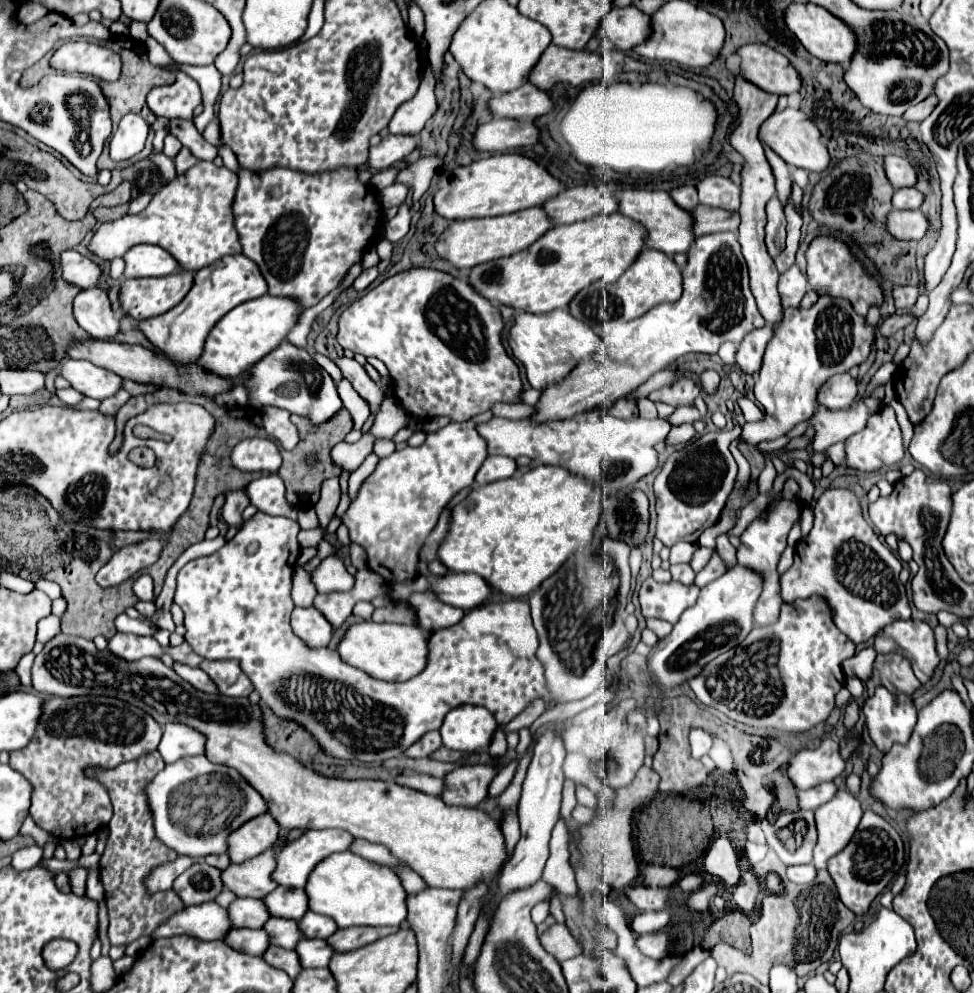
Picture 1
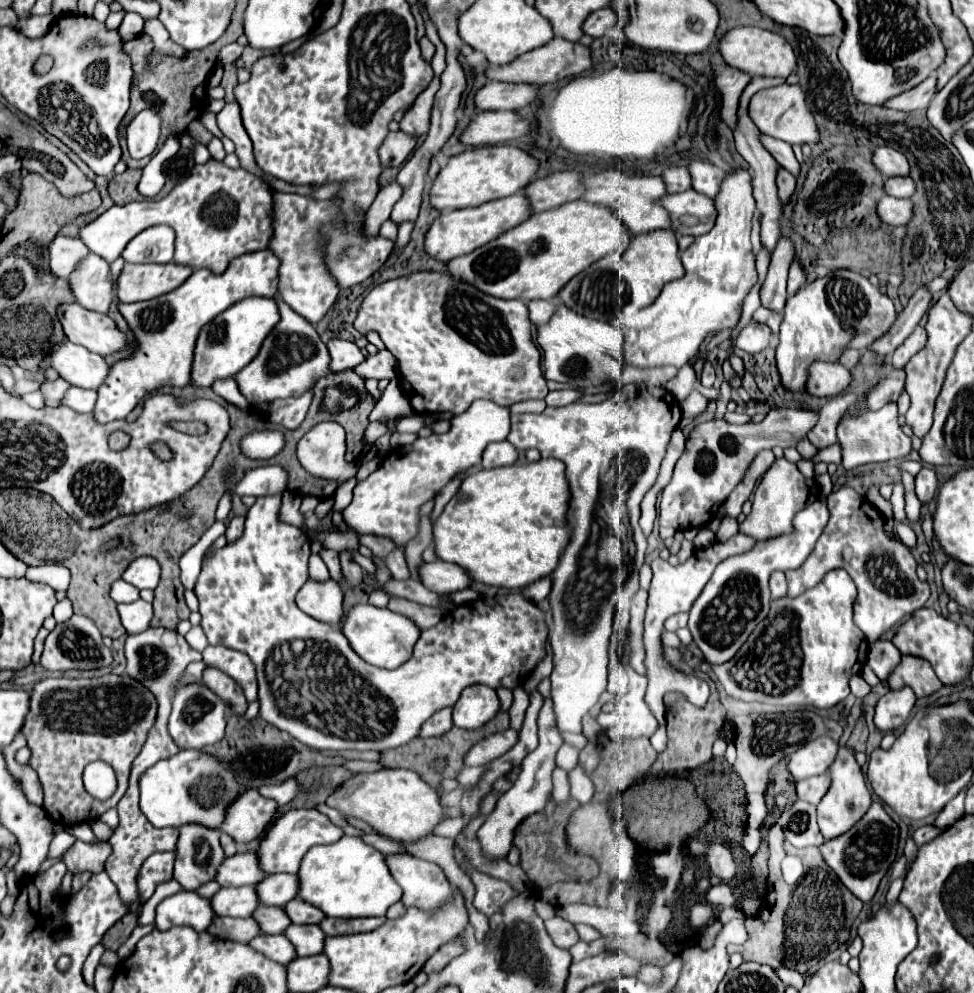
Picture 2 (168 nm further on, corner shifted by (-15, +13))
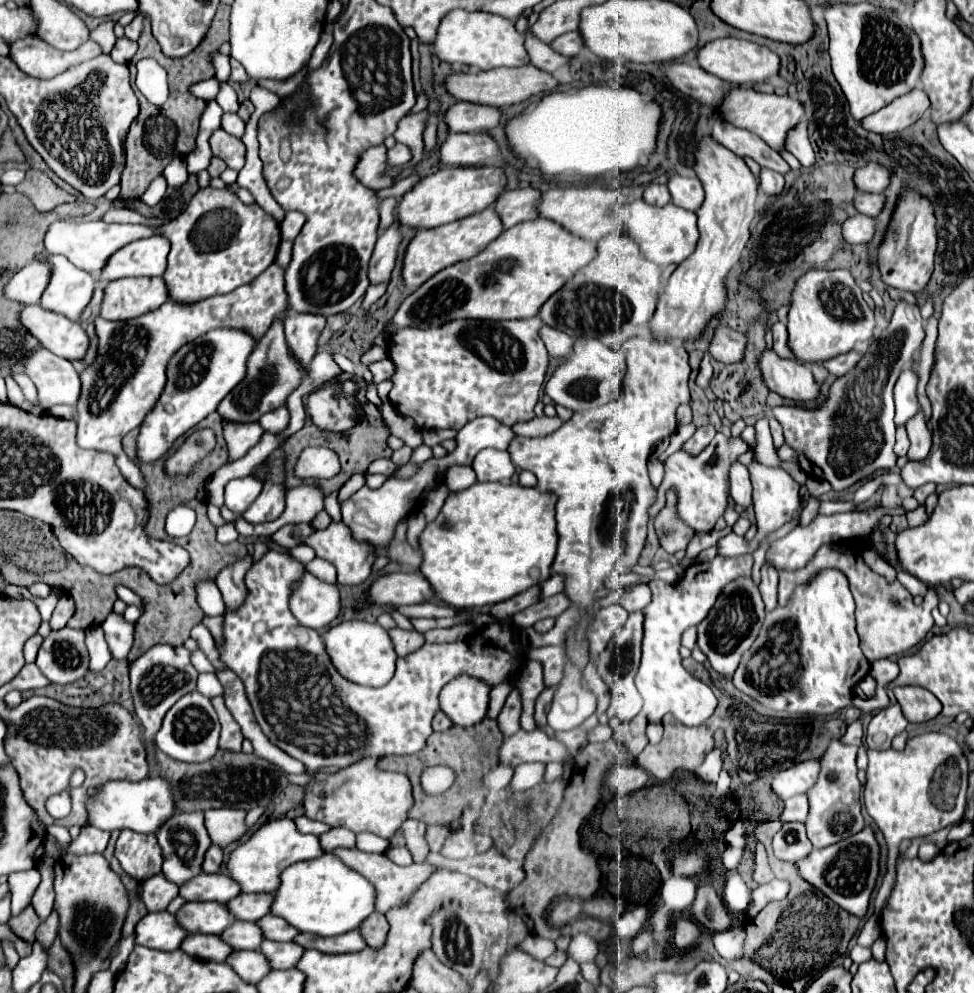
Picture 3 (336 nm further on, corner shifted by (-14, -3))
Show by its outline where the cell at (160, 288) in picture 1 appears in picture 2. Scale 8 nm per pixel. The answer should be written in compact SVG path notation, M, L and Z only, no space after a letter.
M125 264L119 280L117 280L117 298L121 302L141 302L141 300L151 300L151 298L159 298L163 294L173 292L175 288L179 288L189 276L193 274L191 266L183 266L183 264Z

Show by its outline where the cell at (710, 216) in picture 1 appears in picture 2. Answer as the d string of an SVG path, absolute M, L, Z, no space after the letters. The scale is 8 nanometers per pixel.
M687 190L683 194L669 194L663 198L663 206L669 210L673 220L673 232L677 236L691 234L701 236L709 232L717 218L717 208L713 198L701 192Z

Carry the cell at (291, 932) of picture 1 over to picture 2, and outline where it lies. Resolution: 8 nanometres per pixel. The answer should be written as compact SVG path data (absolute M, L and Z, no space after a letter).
M265 906L259 908L253 916L259 920L259 926L263 928L263 934L283 934L291 926L291 918L287 916L283 906Z

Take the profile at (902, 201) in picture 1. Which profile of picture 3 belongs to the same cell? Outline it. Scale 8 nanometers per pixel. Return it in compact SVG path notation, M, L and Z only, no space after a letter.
M858 192L854 196L854 208L860 212L860 214L866 214L866 216L878 216L882 206L884 206L884 198L882 194L866 194L866 192Z

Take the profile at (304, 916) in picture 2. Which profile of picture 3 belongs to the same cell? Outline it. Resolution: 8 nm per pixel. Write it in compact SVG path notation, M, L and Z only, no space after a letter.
M262 916L262 920L258 920L258 926L262 928L262 936L266 940L274 940L274 942L290 942L298 932L294 932L294 928L290 928L286 924L286 920L280 920L278 916Z

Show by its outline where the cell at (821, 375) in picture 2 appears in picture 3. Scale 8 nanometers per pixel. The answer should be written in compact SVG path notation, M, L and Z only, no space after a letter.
M764 350L760 354L758 370L762 372L766 386L784 398L812 400L820 392L808 366L802 366L796 360L780 358L772 350Z

